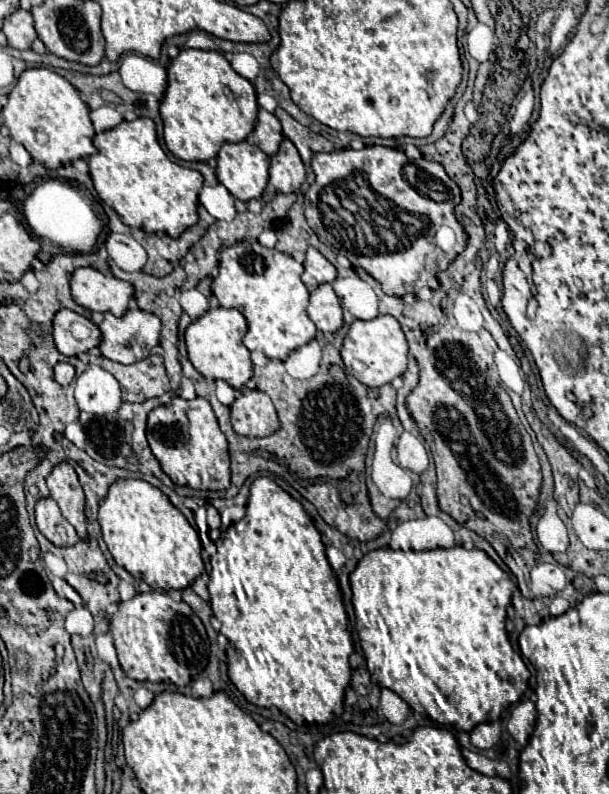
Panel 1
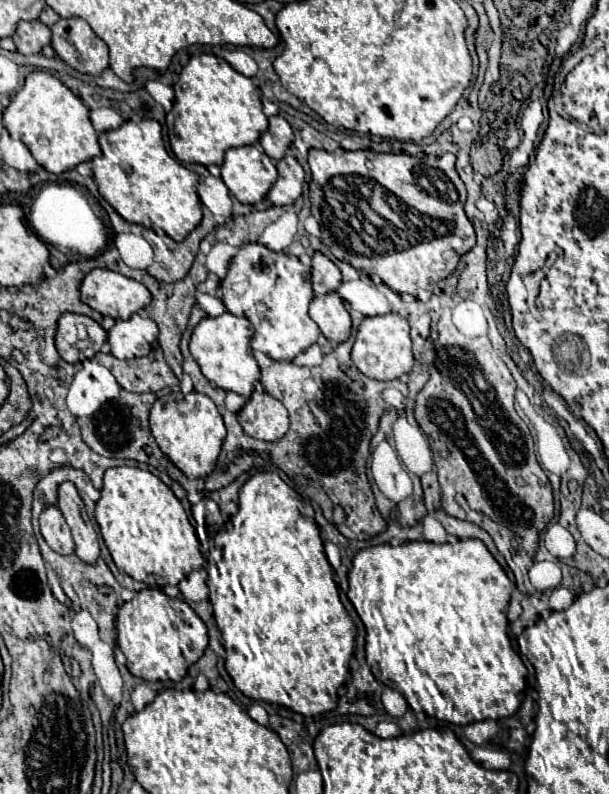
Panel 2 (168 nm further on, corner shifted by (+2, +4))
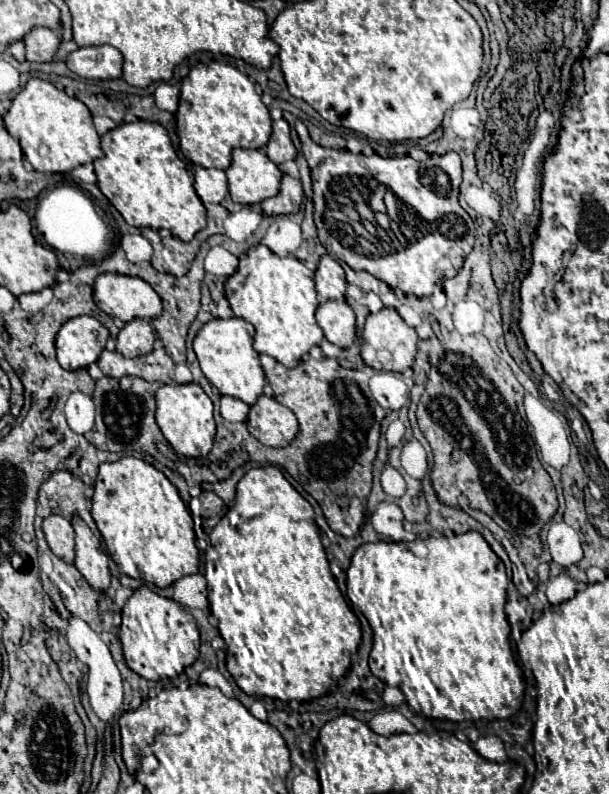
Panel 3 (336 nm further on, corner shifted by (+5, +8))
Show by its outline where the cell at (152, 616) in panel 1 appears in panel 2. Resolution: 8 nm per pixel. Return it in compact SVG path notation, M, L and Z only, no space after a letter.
M143 589L119 607L117 645L135 677L145 681L181 681L207 647L207 627L187 601L167 597L161 589Z

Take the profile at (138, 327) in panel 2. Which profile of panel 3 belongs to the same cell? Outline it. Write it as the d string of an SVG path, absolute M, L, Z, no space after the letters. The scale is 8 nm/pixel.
M132 319L116 337L116 351L124 357L140 357L152 351L156 341L154 327L146 319Z

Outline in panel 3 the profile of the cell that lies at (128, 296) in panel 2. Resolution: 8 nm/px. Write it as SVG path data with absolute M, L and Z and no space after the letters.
M118 273L98 275L98 279L94 283L94 301L104 313L108 313L110 317L118 317L122 321L132 321L136 317L156 319L162 315L160 295L140 277L126 277L126 275L118 275Z

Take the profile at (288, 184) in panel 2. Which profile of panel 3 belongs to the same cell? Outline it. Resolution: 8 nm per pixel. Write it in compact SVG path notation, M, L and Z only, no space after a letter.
M284 175L282 177L282 187L276 197L270 197L262 201L262 213L272 217L272 215L294 215L300 211L300 203L304 199L302 193L302 183Z

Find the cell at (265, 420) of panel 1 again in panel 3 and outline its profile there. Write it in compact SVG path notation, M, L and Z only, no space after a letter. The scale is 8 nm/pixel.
M260 395L250 407L248 431L268 447L286 447L298 435L298 419L274 397Z

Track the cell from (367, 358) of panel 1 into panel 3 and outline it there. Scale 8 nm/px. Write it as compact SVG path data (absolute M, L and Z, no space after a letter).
M384 307L382 311L370 315L366 319L364 331L362 331L362 359L366 365L382 371L392 371L392 373L402 373L404 369L412 367L414 357L416 357L416 347L418 335L412 327L406 325L406 321L398 315L396 309Z

